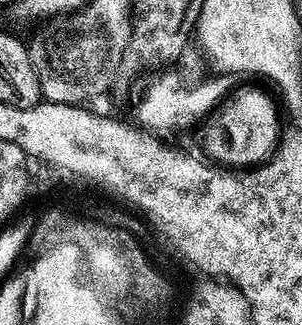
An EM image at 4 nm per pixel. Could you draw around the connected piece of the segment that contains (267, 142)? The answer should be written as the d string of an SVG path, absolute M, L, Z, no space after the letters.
M241 88L232 91L202 125L203 148L208 159L229 168L249 168L264 163L279 144L278 105L272 98L257 88Z

